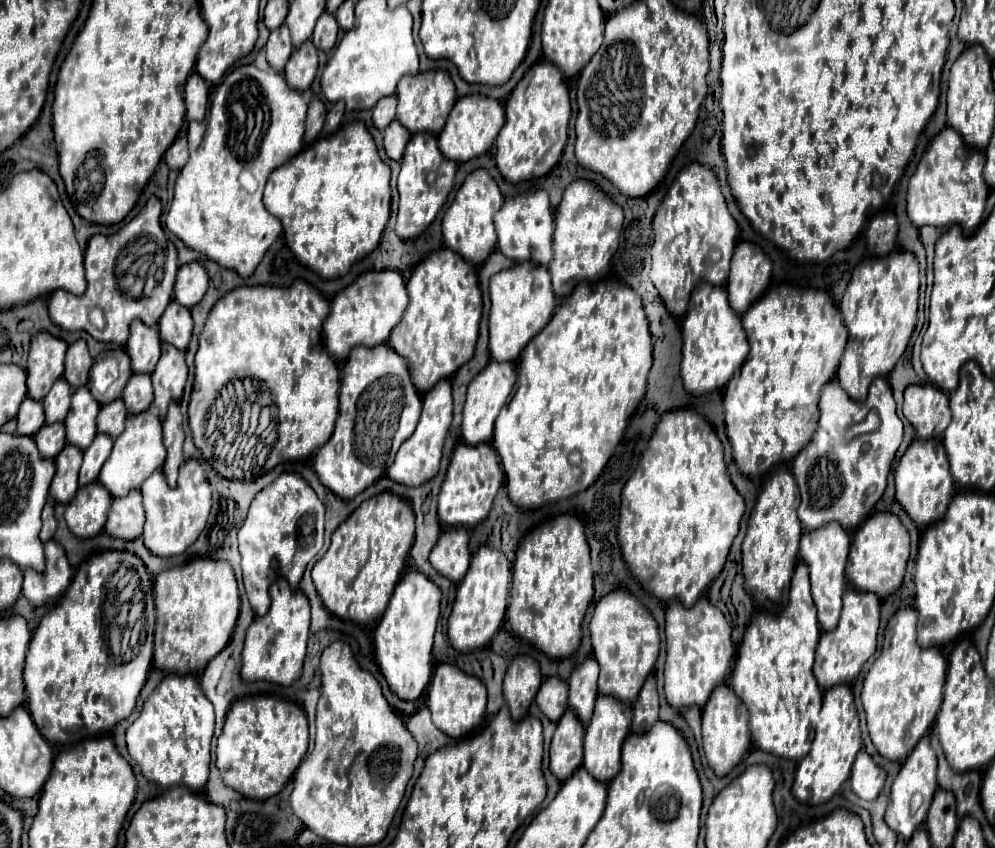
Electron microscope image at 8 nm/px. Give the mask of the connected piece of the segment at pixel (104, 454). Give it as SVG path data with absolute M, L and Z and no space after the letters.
M98 433L92 441L92 445L84 451L84 463L80 469L80 485L86 485L94 479L98 479L98 473L102 469L102 463L110 457L114 447L114 439L106 433Z

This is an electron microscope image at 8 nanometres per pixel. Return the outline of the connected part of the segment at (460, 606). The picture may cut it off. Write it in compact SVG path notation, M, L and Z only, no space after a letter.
M488 545L478 547L478 551L470 561L468 573L458 583L456 601L452 605L452 613L448 619L448 639L454 649L466 653L490 643L494 633L500 629L508 607L510 575L512 575L512 565L500 549Z

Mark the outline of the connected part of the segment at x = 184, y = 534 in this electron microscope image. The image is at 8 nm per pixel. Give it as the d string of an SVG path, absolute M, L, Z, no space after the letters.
M184 459L180 465L178 485L172 489L166 483L162 471L154 471L140 487L146 509L144 523L144 545L158 557L172 557L184 553L206 527L206 519L212 507L212 485L208 483L200 463L192 459Z

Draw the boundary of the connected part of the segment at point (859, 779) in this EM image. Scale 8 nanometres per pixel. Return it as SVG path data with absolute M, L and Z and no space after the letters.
M860 749L852 767L852 775L850 775L852 791L860 799L872 801L882 791L884 781L886 781L886 771L880 765L876 765L874 759L864 749Z

